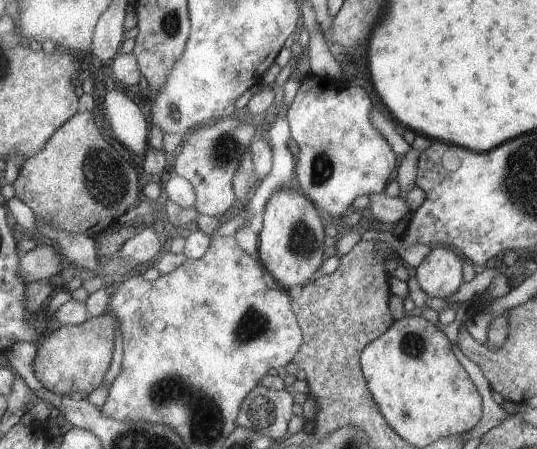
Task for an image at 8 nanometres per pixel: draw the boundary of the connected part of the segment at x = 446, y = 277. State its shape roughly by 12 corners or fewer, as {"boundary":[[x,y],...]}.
{"boundary":[[431,248],[413,270],[422,291],[444,299],[462,283],[462,261]]}

